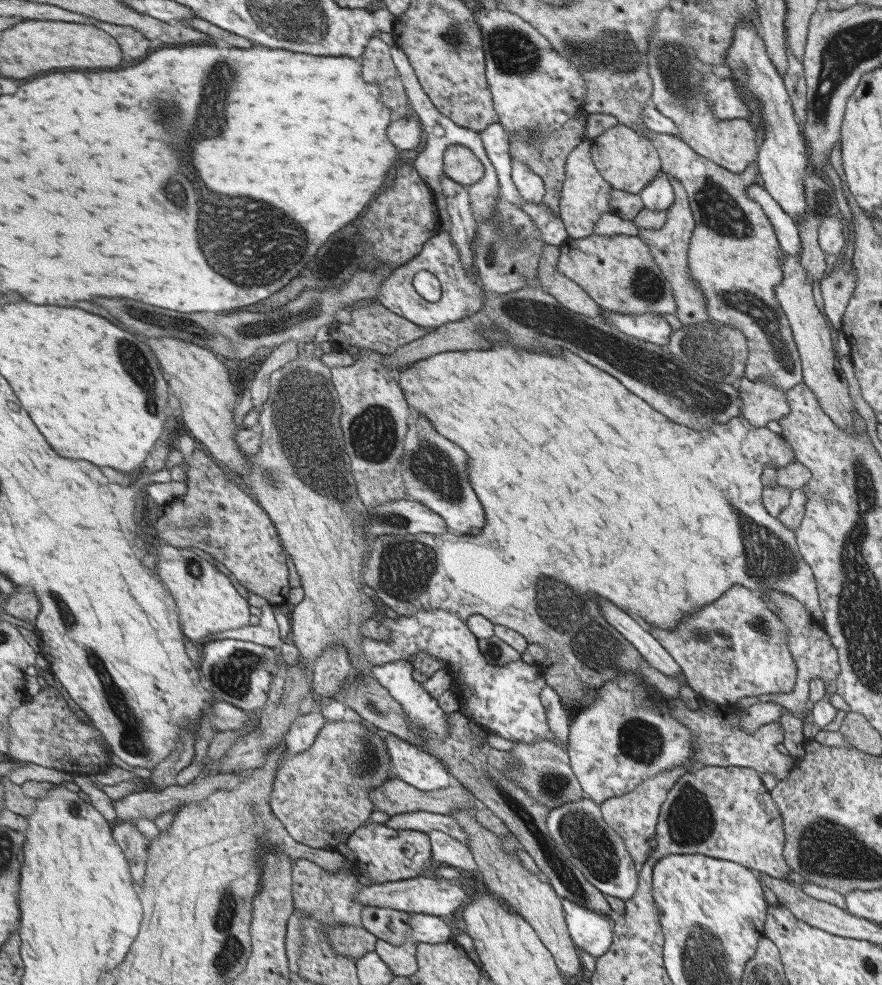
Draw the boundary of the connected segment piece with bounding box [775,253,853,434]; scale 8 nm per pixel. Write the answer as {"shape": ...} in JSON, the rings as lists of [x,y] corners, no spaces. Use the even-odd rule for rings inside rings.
{"shape":[[[783,253],[780,257],[780,266],[784,278],[775,289],[775,297],[780,303],[781,310],[787,316],[788,324],[792,330],[792,339],[796,344],[798,358],[801,360],[802,383],[816,395],[821,410],[841,430],[845,430],[847,434],[853,434],[853,428],[851,428],[853,404],[851,404],[851,398],[847,392],[847,384],[845,384],[843,377],[839,376],[839,370],[837,370],[837,358],[831,350],[831,334],[825,326],[823,316],[817,312],[817,308],[813,304],[813,294],[811,294],[811,286],[809,286],[811,282],[809,282],[808,275],[801,268],[797,255],[789,256],[789,254]]]}

